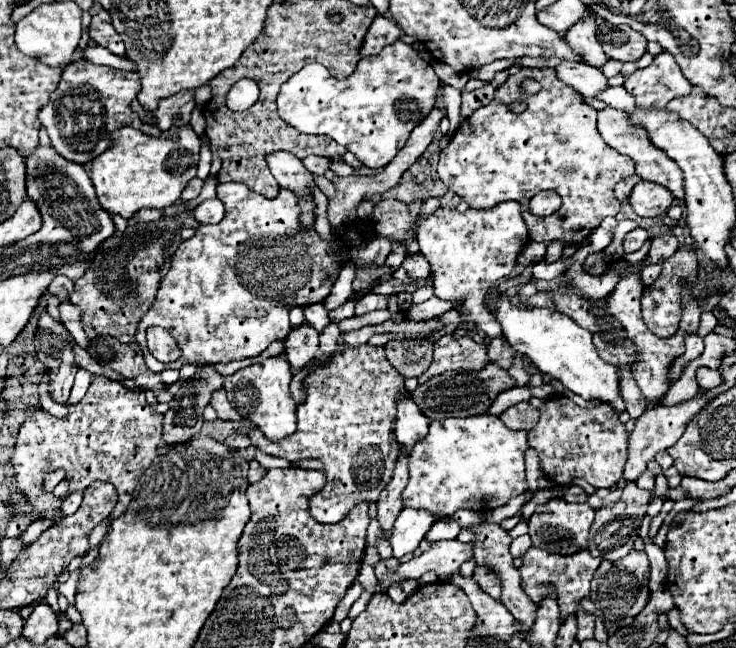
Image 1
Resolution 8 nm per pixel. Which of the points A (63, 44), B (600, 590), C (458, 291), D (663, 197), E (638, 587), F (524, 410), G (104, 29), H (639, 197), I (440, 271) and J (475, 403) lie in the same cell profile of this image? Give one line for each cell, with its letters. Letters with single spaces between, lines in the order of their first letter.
A
B E
C I
D H
F
G
J

